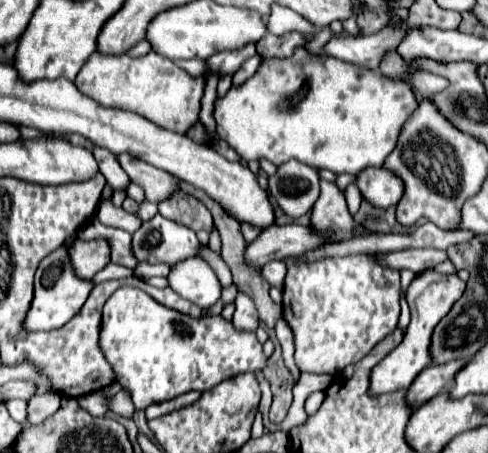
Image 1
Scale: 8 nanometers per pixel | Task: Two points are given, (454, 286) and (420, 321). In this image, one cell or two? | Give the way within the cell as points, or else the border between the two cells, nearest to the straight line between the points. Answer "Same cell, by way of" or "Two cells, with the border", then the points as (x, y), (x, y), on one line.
Same cell, by way of (437, 308)

